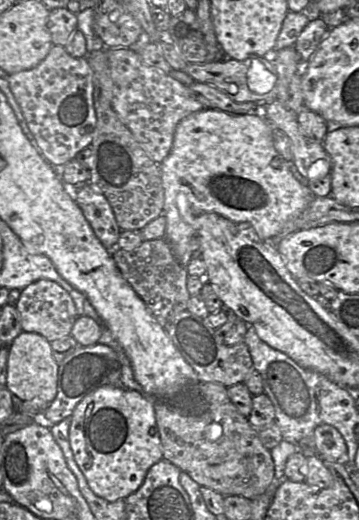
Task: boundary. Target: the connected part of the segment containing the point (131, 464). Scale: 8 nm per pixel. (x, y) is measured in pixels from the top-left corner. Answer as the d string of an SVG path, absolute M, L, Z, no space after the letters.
M105 385L87 394L75 407L70 416L70 447L98 497L108 502L125 500L141 486L148 470L163 459L154 403L138 391Z

